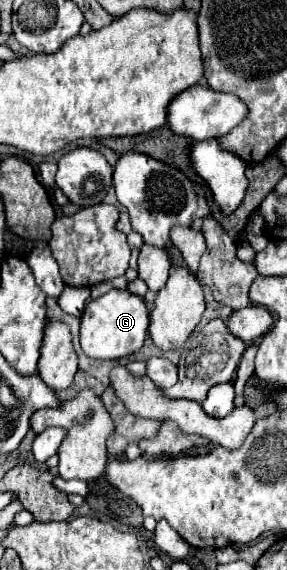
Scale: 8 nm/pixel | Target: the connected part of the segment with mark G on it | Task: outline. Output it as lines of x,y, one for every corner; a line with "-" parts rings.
112,289
106,295
88,303
80,325
80,347
92,359
120,359
128,357
144,345
148,335
150,311
142,297
130,293
128,289

